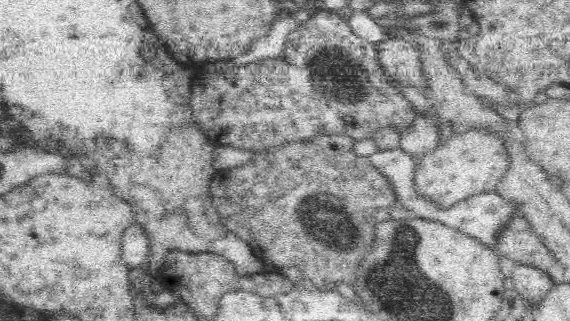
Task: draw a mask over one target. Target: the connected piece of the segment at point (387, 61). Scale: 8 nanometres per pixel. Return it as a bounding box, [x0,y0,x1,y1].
[376,36,427,89]

